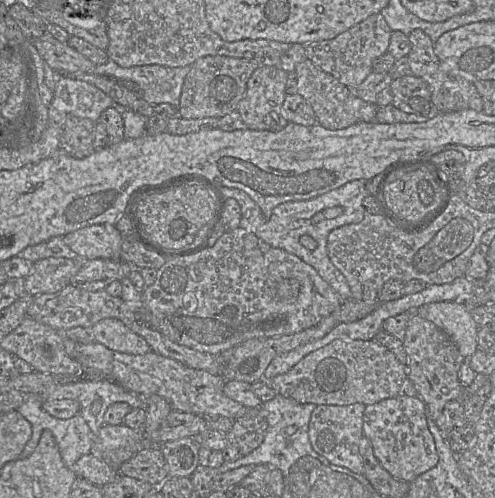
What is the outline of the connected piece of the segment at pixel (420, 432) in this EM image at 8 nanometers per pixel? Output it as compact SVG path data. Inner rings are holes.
M398 395L367 405L363 415L363 433L372 444L380 464L397 480L412 482L438 463L439 457L428 428L425 405L418 397Z

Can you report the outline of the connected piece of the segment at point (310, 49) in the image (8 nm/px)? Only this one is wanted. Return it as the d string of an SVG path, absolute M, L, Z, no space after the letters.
M381 13L373 14L331 40L305 45L307 58L347 87L357 87L372 72L373 62L388 51L392 30Z

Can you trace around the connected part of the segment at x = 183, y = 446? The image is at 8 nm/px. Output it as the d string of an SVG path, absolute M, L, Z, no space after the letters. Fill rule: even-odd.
M192 437L180 438L174 441L162 443L160 450L168 465L168 476L170 478L190 477L199 465L199 445Z

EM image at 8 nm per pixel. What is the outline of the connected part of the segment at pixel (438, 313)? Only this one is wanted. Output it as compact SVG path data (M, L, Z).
M455 301L433 302L420 306L415 313L444 331L465 359L479 349L478 326L465 305Z

